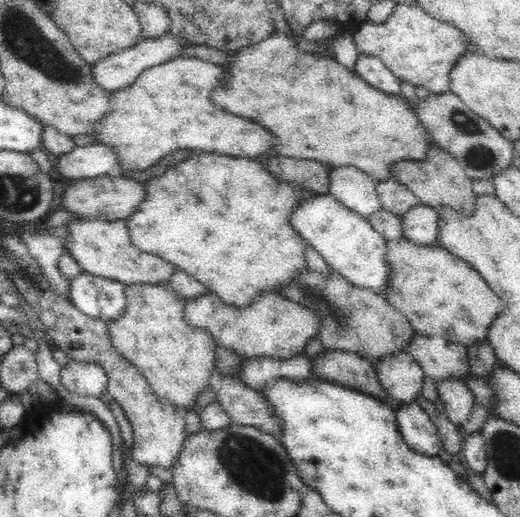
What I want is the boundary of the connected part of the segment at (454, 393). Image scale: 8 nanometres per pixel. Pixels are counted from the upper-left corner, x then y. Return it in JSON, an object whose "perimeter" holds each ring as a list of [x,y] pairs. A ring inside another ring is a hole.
{"perimeter":[[[453,379],[445,381],[438,381],[436,384],[438,404],[442,408],[445,415],[455,424],[457,427],[467,421],[467,417],[470,416],[473,404],[476,401],[475,394],[462,382]]]}

